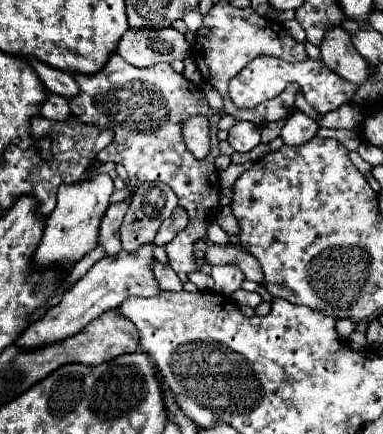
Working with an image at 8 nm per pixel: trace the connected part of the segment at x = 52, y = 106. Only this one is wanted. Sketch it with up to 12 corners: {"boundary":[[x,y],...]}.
{"boundary":[[54,93],[42,103],[42,117],[68,121],[70,105]]}

